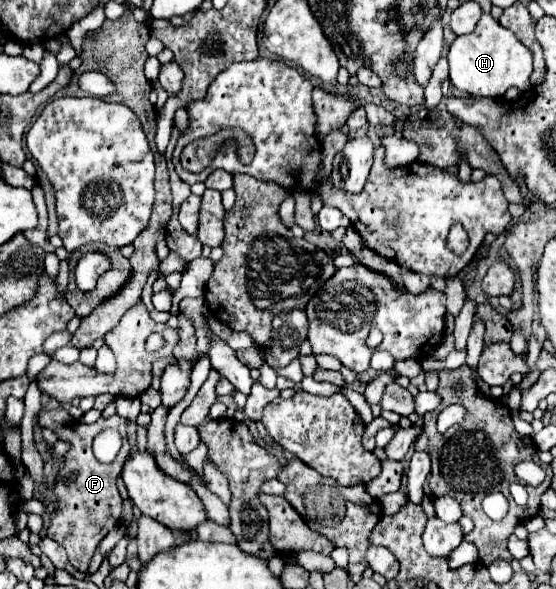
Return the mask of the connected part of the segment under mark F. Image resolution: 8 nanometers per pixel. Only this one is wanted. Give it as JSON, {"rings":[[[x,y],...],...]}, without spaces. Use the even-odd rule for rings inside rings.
{"rings":[[[115,414],[111,418],[99,418],[93,424],[71,422],[69,426],[57,430],[57,434],[61,440],[71,442],[71,450],[65,454],[65,466],[61,468],[61,472],[57,476],[55,494],[59,500],[59,510],[51,518],[51,524],[47,528],[47,536],[51,540],[59,542],[67,550],[67,556],[69,556],[69,562],[73,568],[77,568],[79,572],[85,572],[89,568],[89,562],[91,562],[99,542],[121,522],[123,500],[121,500],[121,494],[115,486],[115,480],[117,480],[121,466],[123,466],[123,460],[129,452],[125,418]],[[107,428],[113,428],[121,434],[123,446],[113,462],[103,464],[95,458],[91,446],[93,446],[93,438]]]}

